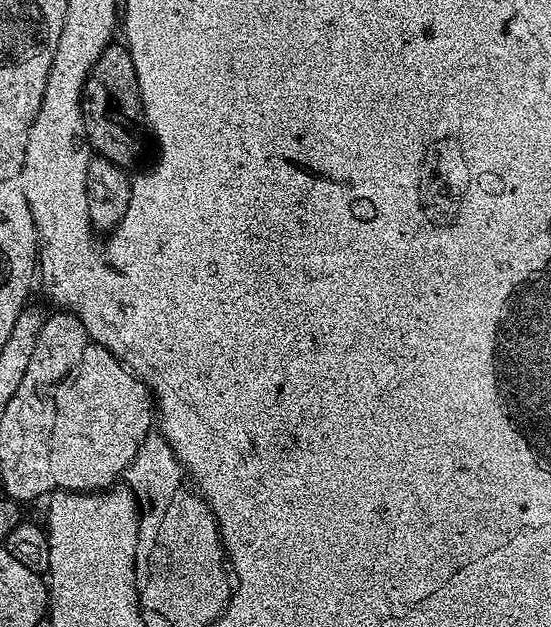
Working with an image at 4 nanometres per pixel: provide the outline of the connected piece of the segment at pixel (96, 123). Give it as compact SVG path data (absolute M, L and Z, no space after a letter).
M124 42L110 43L107 49L103 49L99 61L95 61L87 81L81 86L79 117L85 126L85 138L90 148L100 158L126 169L132 168L132 163L141 155L141 142L145 139L145 131L147 135L147 120L141 106L139 81L135 77L135 61L131 61L131 53Z

